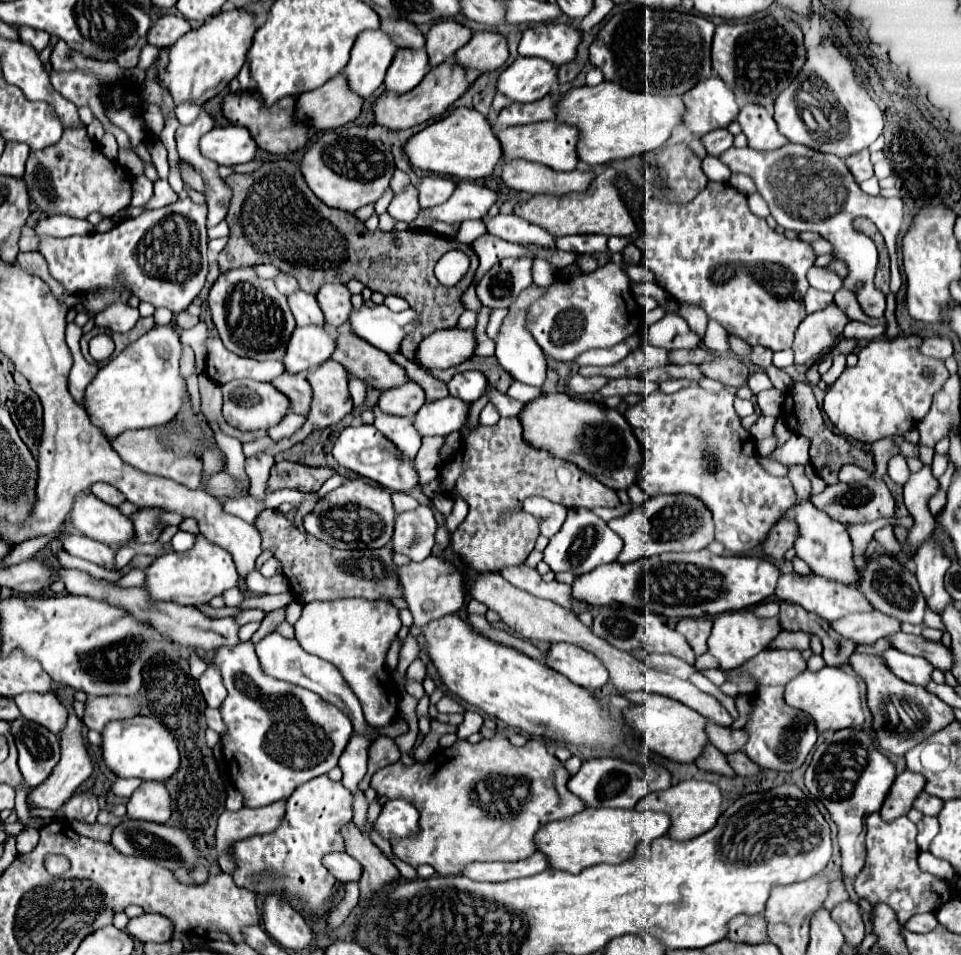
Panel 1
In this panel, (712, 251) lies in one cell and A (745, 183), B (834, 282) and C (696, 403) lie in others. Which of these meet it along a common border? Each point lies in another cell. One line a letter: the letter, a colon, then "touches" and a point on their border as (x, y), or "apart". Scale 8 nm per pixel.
A: touches (736, 189)
B: touches (806, 276)
C: apart

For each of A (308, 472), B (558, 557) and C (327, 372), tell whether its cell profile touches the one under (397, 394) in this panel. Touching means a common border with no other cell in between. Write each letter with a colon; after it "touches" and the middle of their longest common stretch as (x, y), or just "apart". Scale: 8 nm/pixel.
A: apart
B: apart
C: apart

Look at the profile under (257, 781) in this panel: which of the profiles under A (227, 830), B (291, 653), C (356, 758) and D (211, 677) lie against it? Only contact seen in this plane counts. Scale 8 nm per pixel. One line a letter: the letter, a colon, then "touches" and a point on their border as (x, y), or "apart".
A: touches (265, 804)
B: touches (303, 687)
C: touches (344, 748)
D: touches (222, 682)

